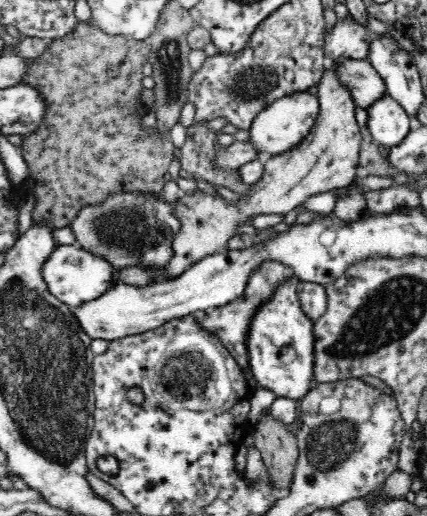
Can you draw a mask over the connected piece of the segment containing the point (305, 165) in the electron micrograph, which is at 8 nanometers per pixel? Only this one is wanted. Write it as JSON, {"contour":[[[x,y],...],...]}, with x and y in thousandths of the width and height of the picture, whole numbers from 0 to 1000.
{"contour":[[[796,112],[792,116],[782,116],[775,120],[768,120],[763,126],[761,140],[756,141],[754,153],[749,155],[749,161],[745,165],[745,180],[742,190],[747,192],[749,202],[749,219],[747,219],[747,231],[738,238],[738,246],[731,248],[731,254],[710,269],[710,277],[703,281],[696,281],[689,289],[679,289],[679,293],[658,297],[653,302],[642,304],[628,304],[623,308],[614,310],[614,322],[618,322],[618,331],[614,331],[614,339],[609,341],[609,347],[600,351],[593,359],[583,360],[581,370],[576,374],[567,374],[562,378],[553,380],[553,388],[546,393],[534,391],[529,384],[522,380],[515,380],[515,376],[508,374],[485,374],[478,372],[478,368],[471,368],[466,364],[459,364],[452,368],[450,374],[436,374],[431,370],[422,370],[417,386],[407,390],[407,393],[398,395],[398,407],[403,407],[405,421],[412,421],[424,436],[417,444],[412,457],[403,463],[403,484],[405,494],[398,506],[393,506],[393,512],[384,519],[370,519],[370,521],[351,521],[351,519],[333,519],[323,516],[302,516],[295,519],[281,521],[276,525],[276,537],[279,541],[267,545],[269,552],[309,552],[311,556],[337,556],[340,560],[344,556],[351,556],[351,552],[365,552],[365,548],[384,548],[389,545],[403,545],[412,539],[422,537],[419,533],[426,533],[431,527],[438,525],[440,519],[447,519],[450,514],[459,514],[464,506],[473,506],[478,498],[487,498],[487,494],[506,492],[518,481],[532,481],[534,484],[534,471],[541,461],[557,455],[560,438],[571,432],[581,432],[585,436],[590,424],[597,419],[607,417],[642,417],[651,415],[667,417],[677,409],[684,409],[684,405],[693,405],[696,401],[703,401],[705,397],[712,397],[714,390],[731,380],[738,380],[747,374],[763,374],[766,370],[778,370],[782,366],[796,366],[796,364],[810,364],[815,359],[822,359],[829,353],[829,347],[834,347],[834,324],[841,320],[841,297],[843,297],[843,281],[845,281],[845,269],[848,262],[843,260],[843,250],[838,248],[838,238],[834,236],[834,227],[829,225],[829,211],[834,211],[834,202],[829,202],[829,194],[824,194],[824,186],[820,186],[820,178],[792,159],[792,147],[787,147],[787,136],[782,134],[780,122],[794,122],[796,116],[803,116],[803,112]]]}

